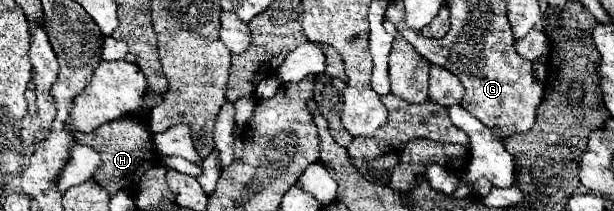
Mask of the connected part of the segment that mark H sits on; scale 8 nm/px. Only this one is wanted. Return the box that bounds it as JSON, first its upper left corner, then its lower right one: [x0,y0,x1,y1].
[74,119,162,195]

